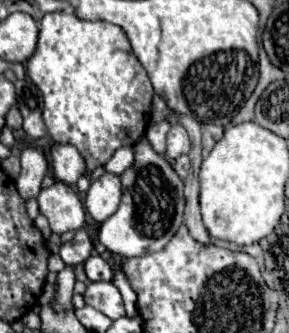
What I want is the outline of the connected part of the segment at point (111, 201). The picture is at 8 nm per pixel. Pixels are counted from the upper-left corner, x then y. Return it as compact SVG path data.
M104 172L100 178L96 178L86 192L86 210L92 216L94 222L104 222L108 216L112 216L120 204L122 196L122 184L118 174Z

